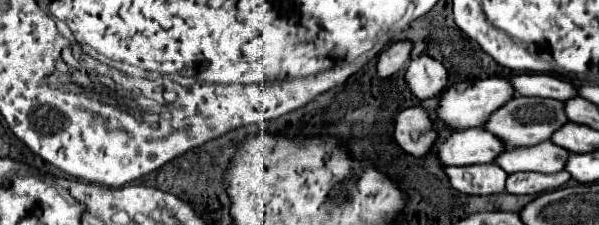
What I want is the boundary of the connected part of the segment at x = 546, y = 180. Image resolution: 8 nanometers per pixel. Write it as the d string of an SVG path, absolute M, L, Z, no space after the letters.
M568 171L560 173L512 173L506 179L506 191L512 195L540 195L552 189L562 187L564 183L570 181Z

